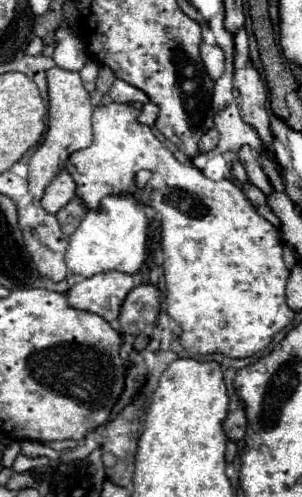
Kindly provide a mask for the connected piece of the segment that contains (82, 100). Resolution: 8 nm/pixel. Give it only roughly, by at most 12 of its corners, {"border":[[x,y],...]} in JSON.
{"border":[[46,70],[48,132],[30,156],[40,200],[72,152],[92,144],[80,74]]}

